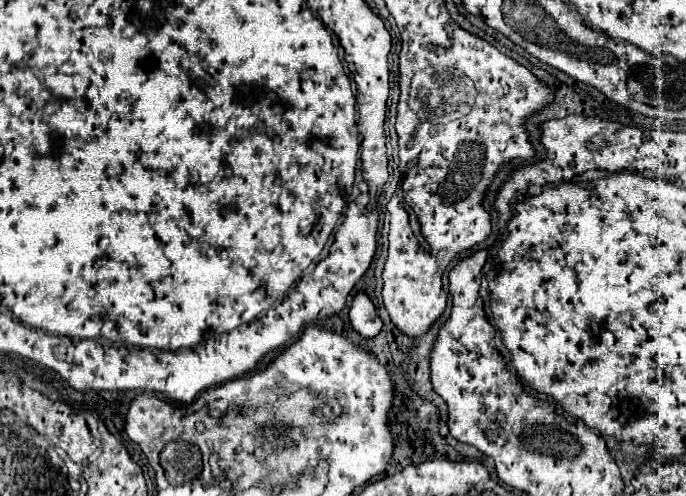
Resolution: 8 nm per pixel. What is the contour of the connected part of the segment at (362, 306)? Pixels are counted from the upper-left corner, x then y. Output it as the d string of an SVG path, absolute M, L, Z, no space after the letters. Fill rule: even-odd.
M365 293L355 295L351 311L349 311L349 319L351 319L351 327L365 339L377 337L383 329L383 321L379 319L375 305Z

